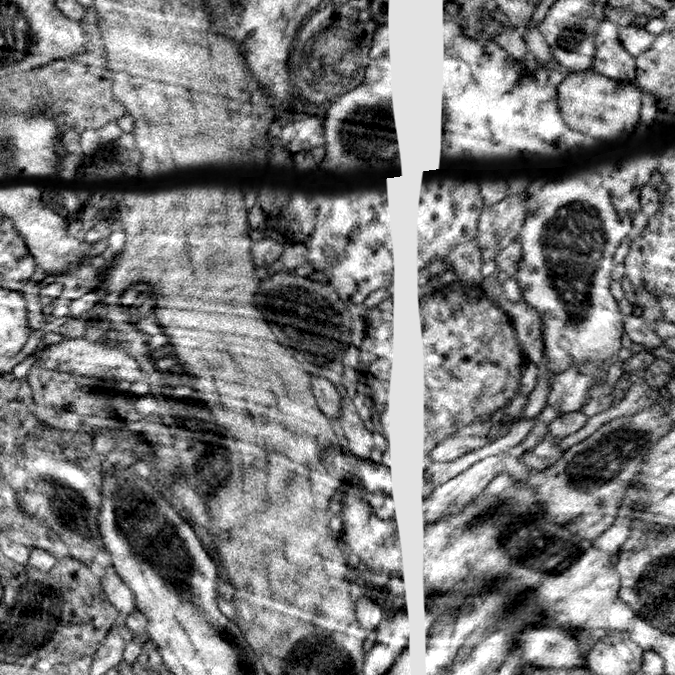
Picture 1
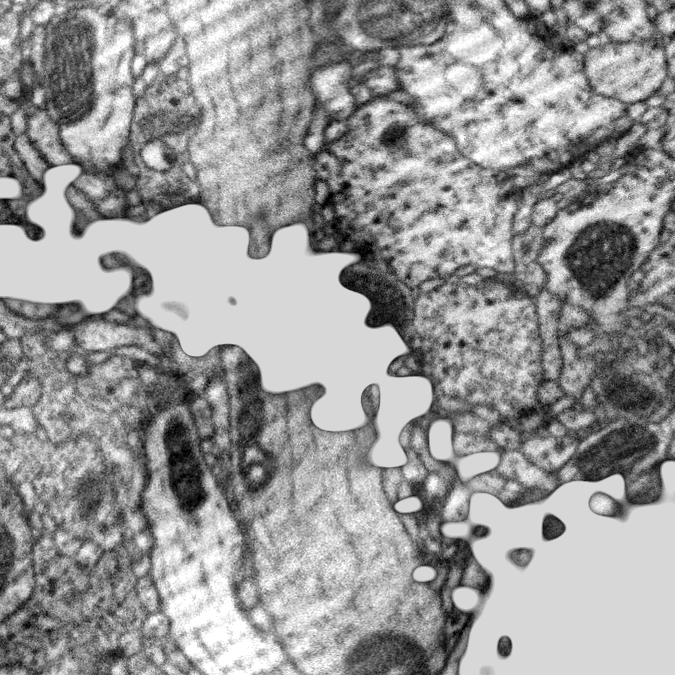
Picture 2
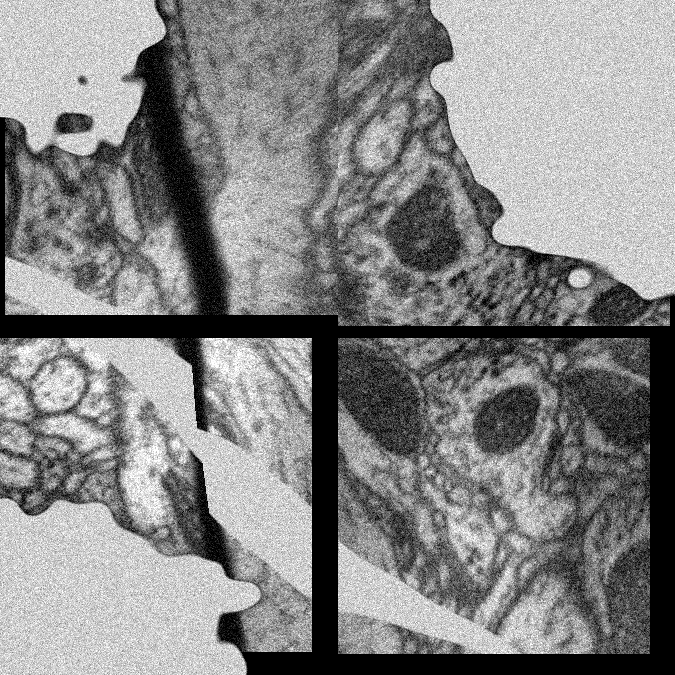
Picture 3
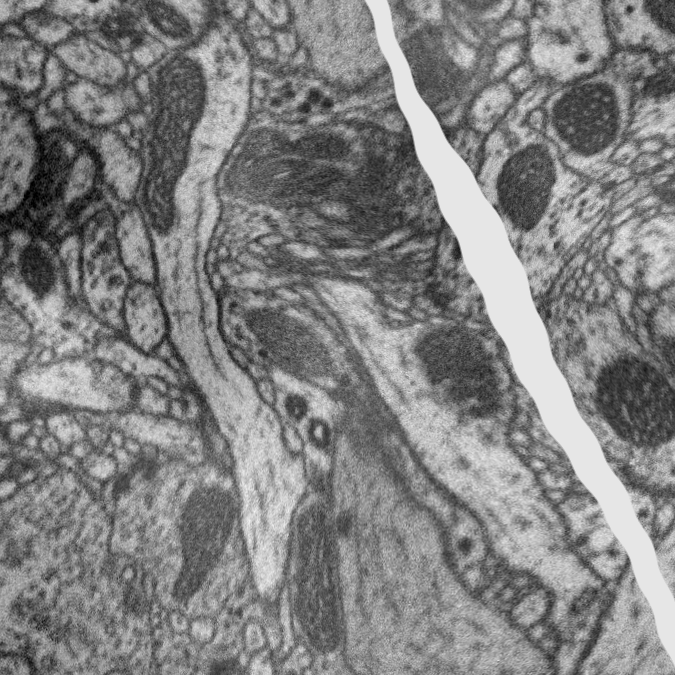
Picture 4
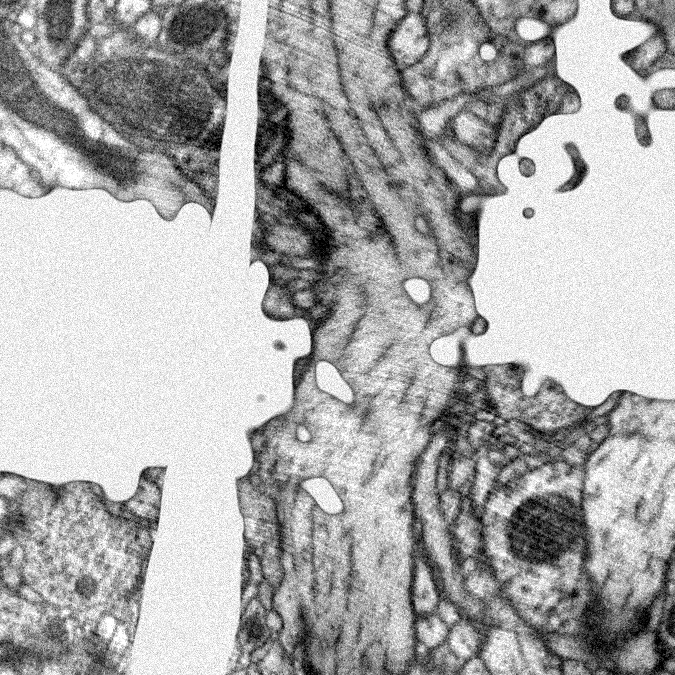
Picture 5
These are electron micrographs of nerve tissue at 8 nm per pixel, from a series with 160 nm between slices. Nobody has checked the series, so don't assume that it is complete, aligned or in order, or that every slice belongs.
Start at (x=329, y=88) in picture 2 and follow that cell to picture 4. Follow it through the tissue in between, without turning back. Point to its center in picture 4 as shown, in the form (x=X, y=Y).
(x=489, y=106)

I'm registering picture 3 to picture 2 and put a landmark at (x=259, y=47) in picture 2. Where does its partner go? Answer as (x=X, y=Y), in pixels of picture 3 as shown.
(x=288, y=126)

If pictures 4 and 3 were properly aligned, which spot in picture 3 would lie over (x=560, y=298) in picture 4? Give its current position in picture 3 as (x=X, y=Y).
(x=465, y=354)

